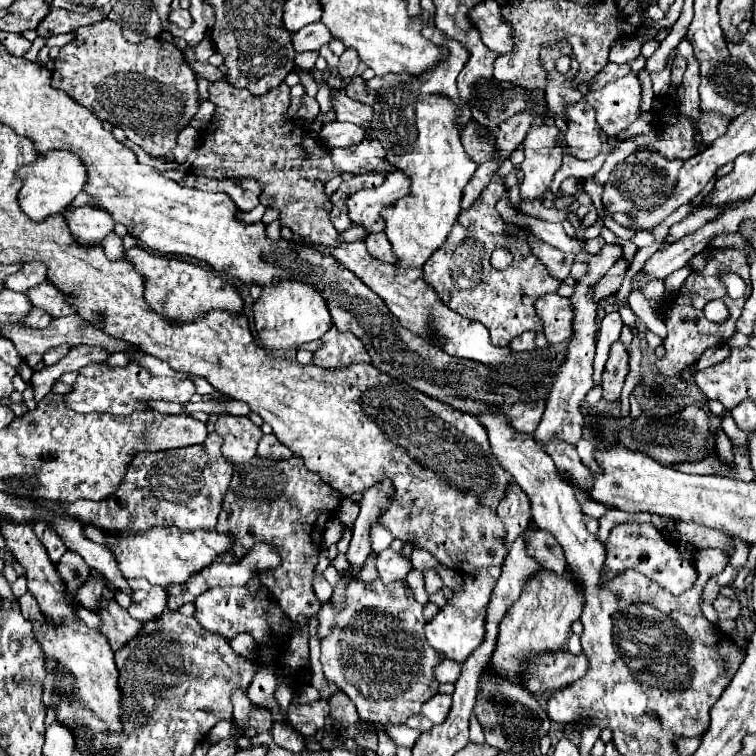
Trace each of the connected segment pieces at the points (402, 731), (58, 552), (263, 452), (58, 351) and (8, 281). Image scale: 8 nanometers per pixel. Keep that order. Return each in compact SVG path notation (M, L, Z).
M385 726L387 734L391 736L391 740L397 744L397 746L407 746L407 748L413 748L413 744L417 742L417 738L421 736L419 730L411 730L407 726Z
M45 528L41 544L47 548L47 554L49 554L51 562L59 562L59 558L67 552L67 548L63 546L63 540L51 528Z
M273 434L263 435L263 438L259 440L257 454L263 456L263 458L285 458L285 460L291 458L291 452L285 450Z
M64 344L58 347L49 349L43 355L43 362L45 365L53 365L61 358L64 358L68 353L68 345Z
M25 262L21 266L21 270L17 274L11 274L3 280L3 286L7 290L15 290L15 292L23 292L23 290L29 290L31 286L37 286L41 282L47 280L45 276L45 266L39 264L39 262Z

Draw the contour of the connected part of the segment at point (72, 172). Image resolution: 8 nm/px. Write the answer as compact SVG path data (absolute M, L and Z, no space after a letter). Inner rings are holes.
M51 150L49 154L39 154L35 162L23 166L17 178L23 182L19 190L19 206L31 220L41 222L51 214L59 214L75 200L87 182L87 168L77 154L67 150Z

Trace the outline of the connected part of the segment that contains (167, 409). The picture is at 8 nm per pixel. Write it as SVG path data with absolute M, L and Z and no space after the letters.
M148 401L147 405L152 410L163 413L163 414L181 414L183 413L183 405L173 402L164 401Z

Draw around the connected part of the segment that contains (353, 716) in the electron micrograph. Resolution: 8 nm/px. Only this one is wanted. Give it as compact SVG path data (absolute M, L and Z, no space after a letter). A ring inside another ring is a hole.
M335 692L331 698L331 716L341 722L341 724L351 724L351 722L359 722L355 704L343 694L343 692Z

